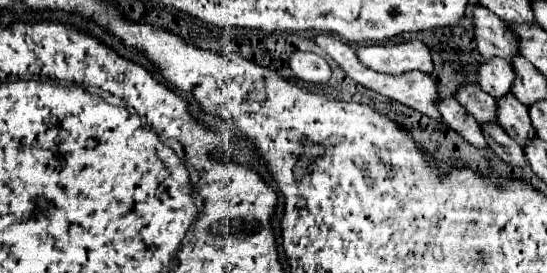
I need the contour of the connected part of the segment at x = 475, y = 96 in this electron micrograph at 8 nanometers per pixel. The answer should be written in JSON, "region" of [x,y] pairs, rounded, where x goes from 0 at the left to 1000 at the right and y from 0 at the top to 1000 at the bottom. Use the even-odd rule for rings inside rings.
{"region":[[[845,315],[834,344],[834,366],[859,425],[867,425],[874,454],[907,447],[907,366],[896,359],[896,344],[885,344],[878,315]]]}

